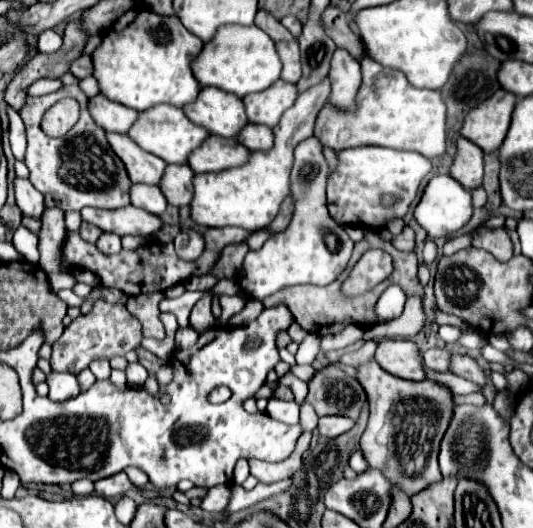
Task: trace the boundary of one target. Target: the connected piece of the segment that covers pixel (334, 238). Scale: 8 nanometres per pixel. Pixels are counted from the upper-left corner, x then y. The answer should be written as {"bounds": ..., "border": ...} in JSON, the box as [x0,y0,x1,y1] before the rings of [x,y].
{"bounds":[234,136,354,300],"border":[[[316,136],[306,138],[294,150],[294,168],[292,168],[292,196],[296,198],[296,208],[290,226],[268,238],[260,250],[250,250],[244,258],[242,268],[234,276],[248,298],[264,300],[270,294],[294,284],[330,284],[334,282],[346,268],[354,242],[340,228],[326,210],[326,178],[328,164],[322,156],[322,144]]]}

